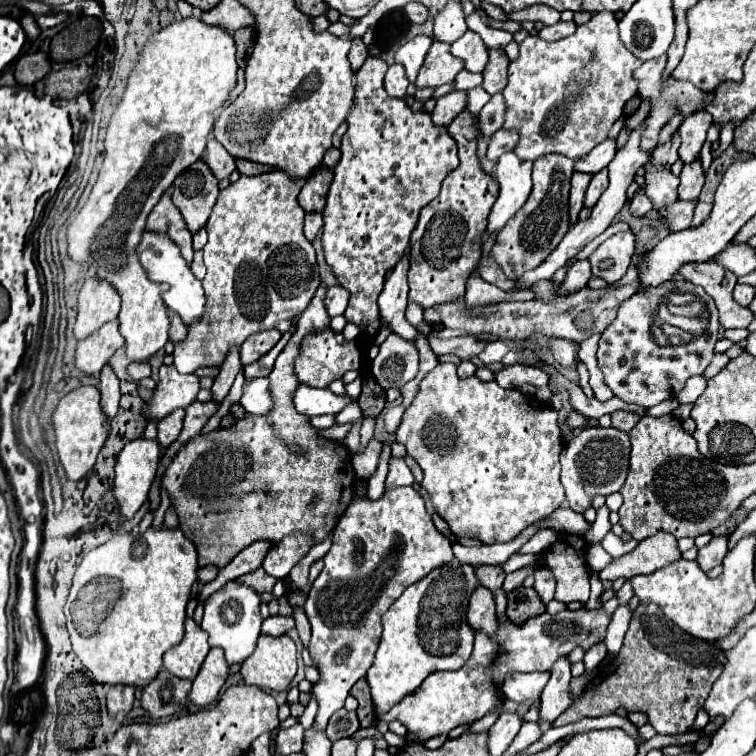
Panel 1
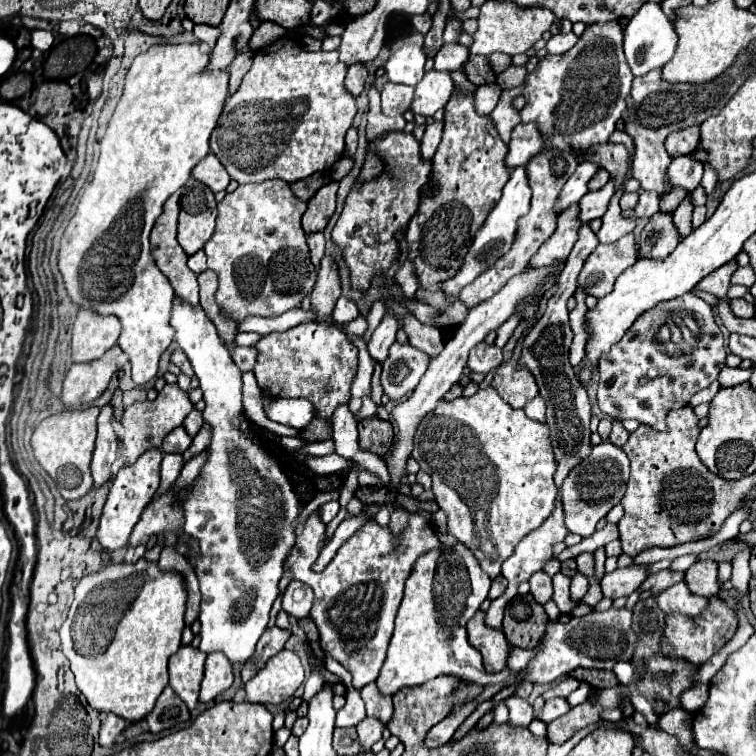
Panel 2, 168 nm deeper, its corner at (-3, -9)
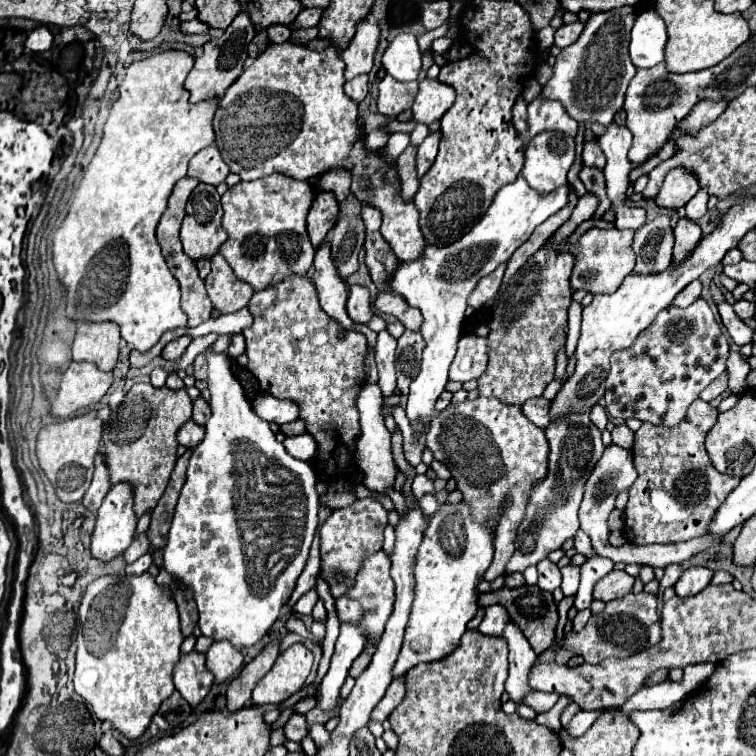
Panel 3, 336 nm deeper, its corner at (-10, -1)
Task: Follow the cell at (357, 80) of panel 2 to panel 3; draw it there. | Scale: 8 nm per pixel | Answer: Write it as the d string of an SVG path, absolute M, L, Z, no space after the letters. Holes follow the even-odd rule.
M359 75L359 77L351 79L351 81L347 81L347 83L345 83L345 93L347 93L353 101L361 103L361 101L367 97L367 93L369 93L369 77L367 77L367 75Z

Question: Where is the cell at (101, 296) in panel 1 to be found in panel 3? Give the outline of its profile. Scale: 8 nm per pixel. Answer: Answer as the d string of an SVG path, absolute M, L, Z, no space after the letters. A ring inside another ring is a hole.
M81 321L73 341L73 359L91 361L99 369L111 371L119 355L119 341L121 335L117 323Z

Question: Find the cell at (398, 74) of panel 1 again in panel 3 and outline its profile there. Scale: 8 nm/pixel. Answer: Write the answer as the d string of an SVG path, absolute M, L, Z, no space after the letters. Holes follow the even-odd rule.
M385 75L383 81L379 83L379 97L377 97L379 113L387 117L397 117L399 113L411 109L415 93L417 93L417 81L401 83L395 77Z

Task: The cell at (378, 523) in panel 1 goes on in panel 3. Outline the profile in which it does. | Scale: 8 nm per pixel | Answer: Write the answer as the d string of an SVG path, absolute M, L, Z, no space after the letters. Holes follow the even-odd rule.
M379 549L373 555L367 555L363 559L359 571L353 577L353 585L341 597L335 599L335 609L341 625L349 623L349 625L363 627L367 641L377 645L383 635L385 623L393 613L393 603L395 603L395 583L389 575L389 557L383 549Z

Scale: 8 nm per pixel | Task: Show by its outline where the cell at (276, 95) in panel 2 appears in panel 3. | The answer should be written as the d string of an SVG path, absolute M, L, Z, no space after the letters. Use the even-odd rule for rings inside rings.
M285 41L285 43L281 43L281 45L275 45L275 43L271 43L259 57L255 57L247 67L245 67L245 71L239 75L239 79L225 91L225 95L221 97L221 105L219 105L219 109L217 109L217 113L215 113L215 121L213 121L213 127L215 127L215 135L217 135L217 139L215 139L215 145L219 147L219 151L221 151L221 155L223 155L223 159L225 159L225 163L229 165L229 169L231 169L231 173L237 173L239 177L241 177L241 181L253 181L253 179L261 179L261 177L265 177L265 175L271 175L271 173L285 173L285 175L289 175L289 177L293 177L293 179L309 179L309 177L315 177L315 175L321 175L321 173L325 173L325 171L331 171L331 169L349 169L351 173L353 173L353 193L355 193L355 197L359 199L359 201L369 201L369 203L373 203L375 207L379 207L381 211L383 211L383 225L381 225L381 235L391 243L391 247L393 247L393 251L395 251L395 255L401 259L401 261L415 261L415 257L421 257L423 255L423 251L425 251L425 241L421 241L421 231L419 231L419 211L415 209L415 205L413 203L409 203L409 205L403 205L403 201L401 201L401 197L399 197L399 193L393 189L393 187L387 187L387 185L383 185L383 181L381 181L381 177L385 175L385 171L389 169L389 165L393 165L393 163L389 163L387 161L387 157L385 157L385 151L381 151L381 161L377 161L379 159L379 153L377 151L367 151L365 149L365 145L363 145L363 135L361 135L361 131L359 131L359 127L357 127L357 103L355 101L351 101L345 93L343 93L343 85L345 85L345 63L343 63L343 59L341 59L341 53L339 53L339 49L335 49L335 47L329 47L329 49L325 49L325 51L313 51L313 49L309 49L309 47L305 47L305 45L299 45L299 43L291 43L291 41ZM237 133L237 135L235 135ZM243 141L247 141L245 145L243 145ZM253 145L255 145L255 149L253 149ZM247 149L253 149L255 151L255 155L253 157L249 157L249 153L247 153ZM361 177L369 177L369 181L371 181L371 185L373 185L373 191L371 193L361 193L359 191L359 179Z

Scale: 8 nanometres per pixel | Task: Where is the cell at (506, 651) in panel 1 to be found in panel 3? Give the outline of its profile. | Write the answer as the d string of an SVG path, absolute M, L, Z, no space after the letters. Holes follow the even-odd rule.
M627 593L621 599L613 599L601 613L591 615L589 623L581 631L569 631L563 639L561 649L571 655L581 655L587 663L599 663L607 657L631 657L661 639L661 627L657 617L657 595L651 593Z

